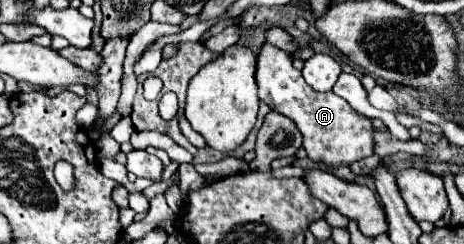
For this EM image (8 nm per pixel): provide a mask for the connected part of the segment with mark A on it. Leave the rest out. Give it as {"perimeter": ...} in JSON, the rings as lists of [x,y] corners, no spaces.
{"perimeter":[[[262,43],[256,57],[256,83],[260,101],[264,101],[272,111],[296,123],[304,137],[304,149],[312,161],[322,161],[328,167],[340,167],[352,165],[354,161],[360,161],[374,153],[374,133],[370,119],[356,113],[348,101],[336,93],[318,93],[310,89],[302,73],[292,65],[292,57],[286,51],[270,43]]]}

